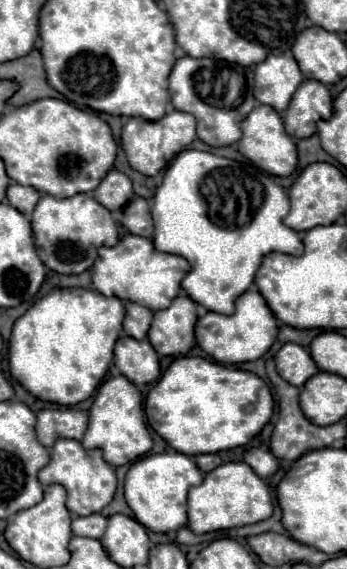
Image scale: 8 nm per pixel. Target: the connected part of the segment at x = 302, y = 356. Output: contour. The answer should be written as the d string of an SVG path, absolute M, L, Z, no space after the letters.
M284 344L278 354L276 354L276 368L278 374L294 384L294 386L304 386L304 382L308 378L312 378L312 374L318 374L318 366L314 364L310 352L298 344Z

